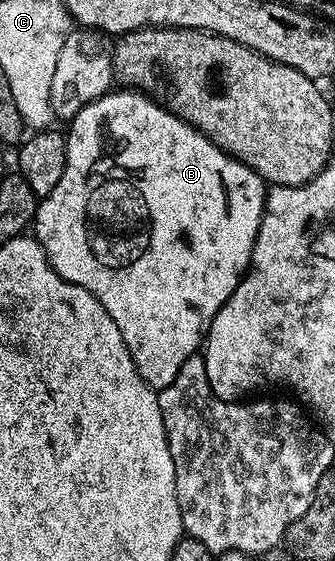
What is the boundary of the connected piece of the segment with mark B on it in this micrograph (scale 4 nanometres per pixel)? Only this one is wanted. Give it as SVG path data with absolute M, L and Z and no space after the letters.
M115 88L102 94L97 100L85 104L77 116L70 119L67 135L67 159L65 172L61 172L61 180L49 196L45 196L35 207L33 237L43 246L47 263L55 269L57 276L67 282L85 288L101 305L109 316L113 316L113 324L121 331L121 340L125 340L125 348L129 348L129 356L135 365L135 371L158 392L169 388L173 380L177 380L177 372L181 372L181 364L200 353L206 339L207 330L213 324L213 316L221 312L225 300L233 296L239 279L247 272L253 256L253 244L257 240L257 228L261 228L261 216L265 208L268 187L263 179L257 176L245 164L231 158L217 144L213 144L199 130L193 129L185 120L181 120L173 112L159 105L149 94L134 88Z

